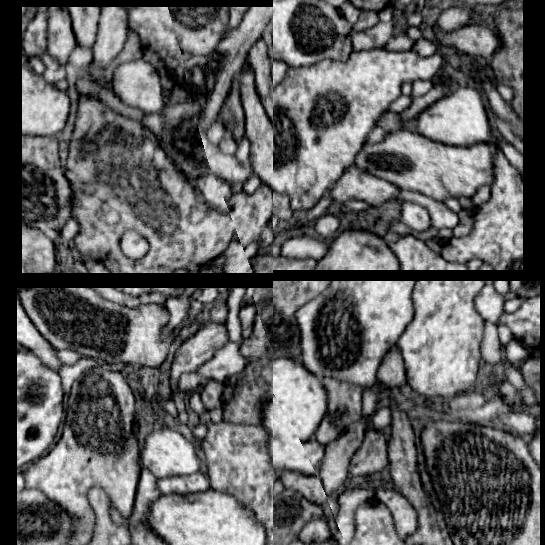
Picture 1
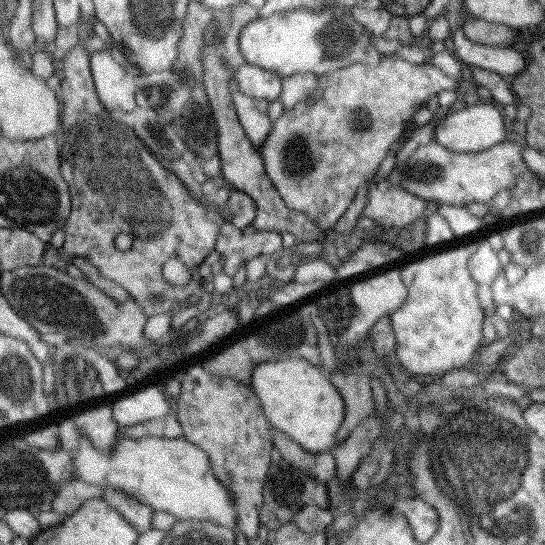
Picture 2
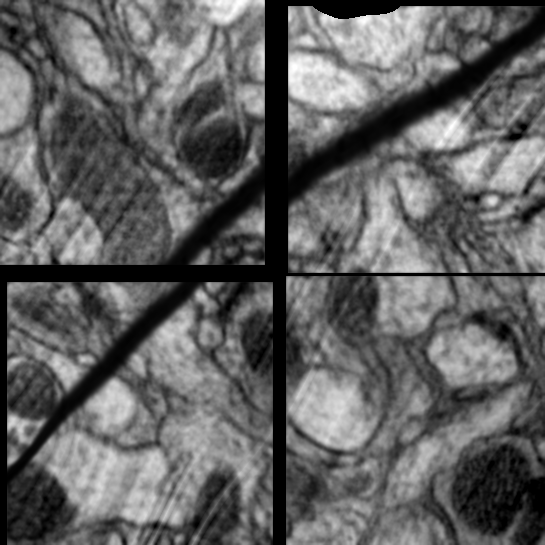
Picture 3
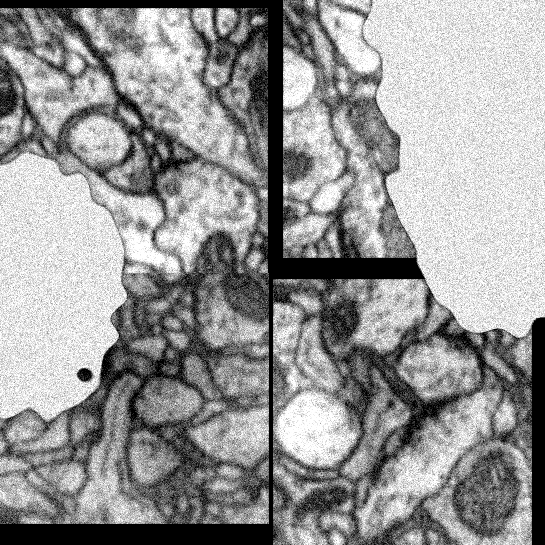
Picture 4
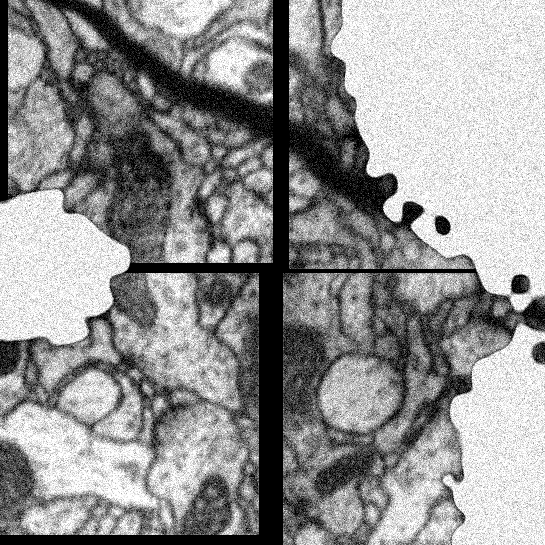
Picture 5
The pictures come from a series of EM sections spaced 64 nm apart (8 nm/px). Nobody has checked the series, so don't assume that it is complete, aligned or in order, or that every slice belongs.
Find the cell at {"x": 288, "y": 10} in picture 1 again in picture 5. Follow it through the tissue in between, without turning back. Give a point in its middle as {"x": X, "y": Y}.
{"x": 243, "y": 75}

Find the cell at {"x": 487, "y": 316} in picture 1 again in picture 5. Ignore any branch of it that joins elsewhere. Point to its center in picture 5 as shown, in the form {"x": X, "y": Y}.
{"x": 460, "y": 316}

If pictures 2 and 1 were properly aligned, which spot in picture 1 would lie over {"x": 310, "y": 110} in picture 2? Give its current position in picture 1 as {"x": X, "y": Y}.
{"x": 288, "y": 95}

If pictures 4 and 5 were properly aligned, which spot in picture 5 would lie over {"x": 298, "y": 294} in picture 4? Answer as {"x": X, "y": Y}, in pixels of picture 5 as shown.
{"x": 343, "y": 250}

